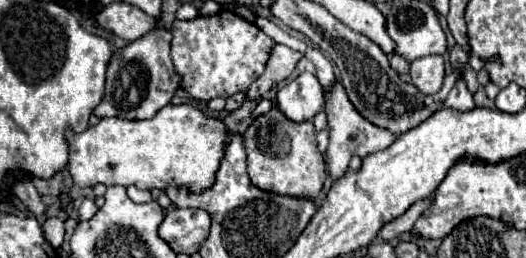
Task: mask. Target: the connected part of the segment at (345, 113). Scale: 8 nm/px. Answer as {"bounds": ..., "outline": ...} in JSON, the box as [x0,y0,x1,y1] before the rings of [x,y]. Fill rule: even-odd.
{"bounds":[325,83,399,179],"outline":[[[339,83],[325,97],[325,101],[327,101],[327,105],[325,105],[325,109],[327,109],[327,121],[329,121],[327,127],[331,131],[329,149],[327,149],[327,167],[329,167],[329,173],[331,173],[333,179],[337,179],[337,177],[341,177],[345,173],[351,155],[365,157],[365,155],[377,153],[381,149],[387,149],[399,137],[397,133],[391,133],[385,127],[377,127],[371,121],[367,121],[363,115],[359,115],[359,111],[351,105],[349,97],[345,95],[345,89]]]}

